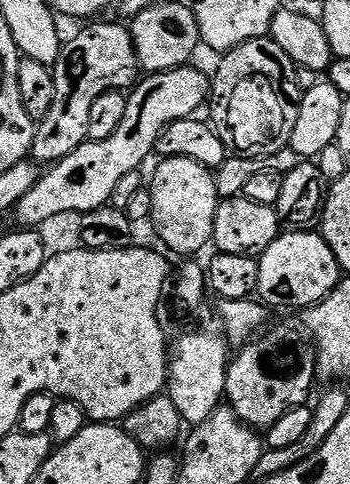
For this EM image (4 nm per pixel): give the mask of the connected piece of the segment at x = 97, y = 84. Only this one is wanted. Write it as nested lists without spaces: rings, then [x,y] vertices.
[[[103,21],[80,26],[83,28],[71,40],[68,38],[59,51],[53,68],[57,85],[53,109],[49,109],[49,117],[38,120],[31,146],[30,158],[40,165],[54,165],[88,142],[89,112],[97,97],[130,88],[140,78],[139,58],[130,30],[124,24],[122,27],[119,23],[99,22]]]

